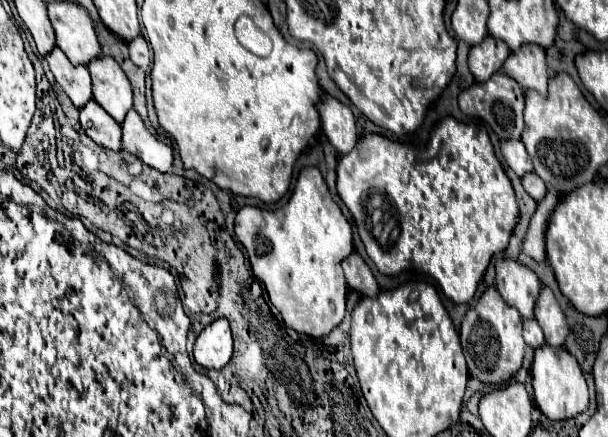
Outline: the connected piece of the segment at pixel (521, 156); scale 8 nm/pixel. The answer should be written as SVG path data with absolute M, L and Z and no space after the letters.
M500 141L500 149L502 149L502 155L504 155L508 167L518 177L522 177L522 175L532 171L532 161L530 161L528 151L524 149L522 141Z

